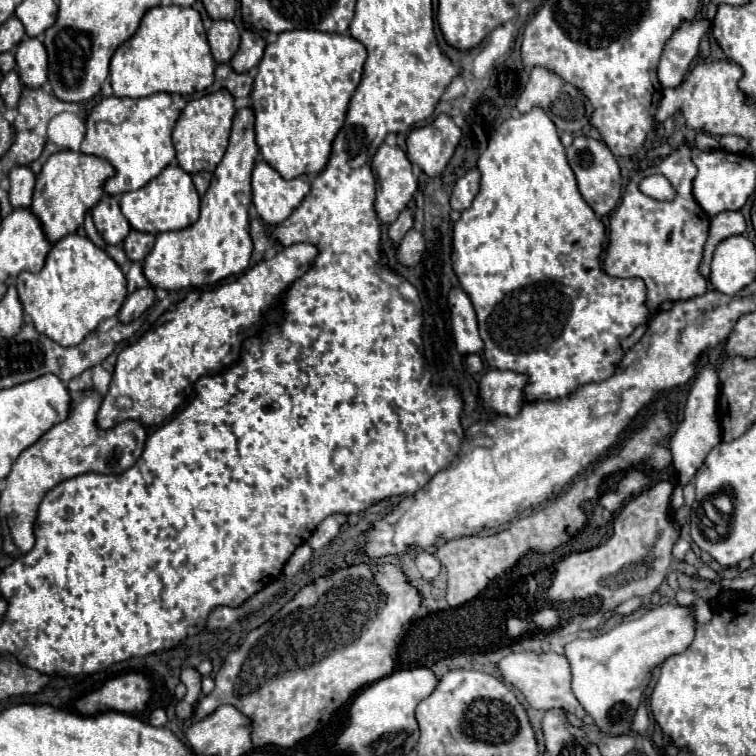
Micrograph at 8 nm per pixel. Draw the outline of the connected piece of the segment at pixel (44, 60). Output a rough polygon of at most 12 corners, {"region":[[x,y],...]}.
{"region":[[24,37],[16,67],[26,87],[48,79],[48,55],[38,39]]}

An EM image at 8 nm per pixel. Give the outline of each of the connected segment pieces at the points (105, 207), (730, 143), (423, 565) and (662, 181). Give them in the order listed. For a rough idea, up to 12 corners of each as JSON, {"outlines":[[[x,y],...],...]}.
{"outlines":[[[114,197],[94,209],[94,225],[108,245],[122,243],[130,223]],[[734,135],[720,137],[720,147],[730,153],[742,153],[746,139]],[[428,551],[416,553],[416,567],[426,579],[440,571],[440,561]],[[650,175],[640,191],[658,201],[670,201],[675,190],[666,177]]]}

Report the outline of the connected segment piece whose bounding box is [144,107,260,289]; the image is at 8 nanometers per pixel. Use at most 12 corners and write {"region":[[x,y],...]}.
{"region":[[254,111],[234,117],[200,219],[156,235],[144,275],[198,289],[242,273]]}

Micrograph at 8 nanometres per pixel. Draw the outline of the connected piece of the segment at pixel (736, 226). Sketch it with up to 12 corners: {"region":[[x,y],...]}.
{"region":[[722,211],[710,219],[700,273],[708,277],[714,247],[744,233],[740,211]]}

